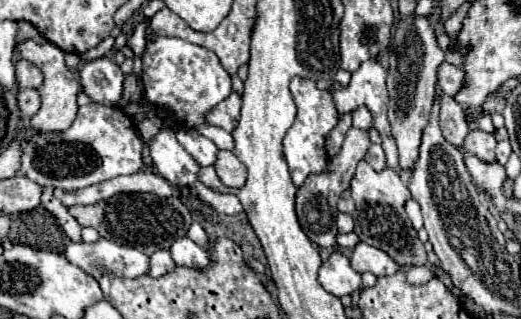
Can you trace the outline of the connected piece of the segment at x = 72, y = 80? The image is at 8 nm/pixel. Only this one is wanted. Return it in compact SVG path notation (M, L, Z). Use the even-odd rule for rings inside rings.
M32 40L24 42L24 44L18 44L16 46L16 60L18 58L26 58L30 60L32 64L36 64L42 74L44 74L44 82L42 86L38 88L40 92L40 110L32 116L32 126L38 130L38 132L62 132L64 128L68 128L72 124L72 120L76 118L76 112L78 112L78 104L76 104L76 94L80 92L80 82L76 80L74 72L64 64L64 52L46 42L46 44L36 44Z

